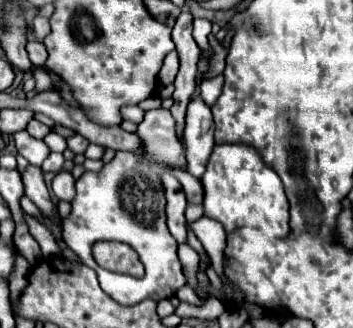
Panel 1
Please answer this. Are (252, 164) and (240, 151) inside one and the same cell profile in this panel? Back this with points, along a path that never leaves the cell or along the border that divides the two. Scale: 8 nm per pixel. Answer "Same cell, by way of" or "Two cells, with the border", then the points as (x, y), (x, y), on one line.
Same cell, by way of (252, 163)

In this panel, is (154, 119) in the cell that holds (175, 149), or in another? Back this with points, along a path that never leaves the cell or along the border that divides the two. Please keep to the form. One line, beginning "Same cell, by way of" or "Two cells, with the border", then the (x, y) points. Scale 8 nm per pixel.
Same cell, by way of (154, 139)

